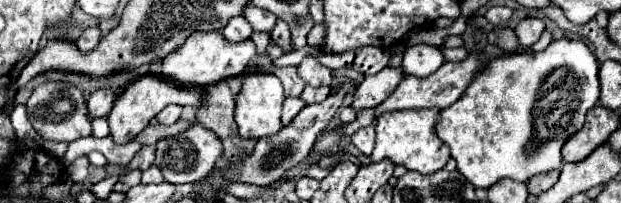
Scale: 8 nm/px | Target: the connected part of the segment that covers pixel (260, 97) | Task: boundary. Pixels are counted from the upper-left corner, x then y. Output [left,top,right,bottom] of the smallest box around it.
[235,73,283,137]

